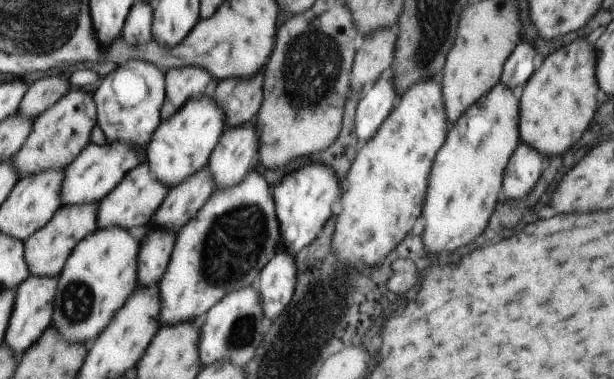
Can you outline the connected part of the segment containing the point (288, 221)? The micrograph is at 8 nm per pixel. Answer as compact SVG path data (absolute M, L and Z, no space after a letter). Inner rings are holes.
M307 163L307 165L299 167L297 170L289 170L286 173L287 175L282 178L281 183L277 184L273 191L275 215L280 231L280 241L276 251L278 252L282 249L283 252L289 253L291 251L291 255L295 255L299 249L303 249L305 245L309 245L317 237L321 227L323 227L323 223L333 213L329 209L333 209L331 203L339 195L339 185L337 185L338 176L335 175L334 168L327 167L325 163L321 163L321 165L319 163Z

